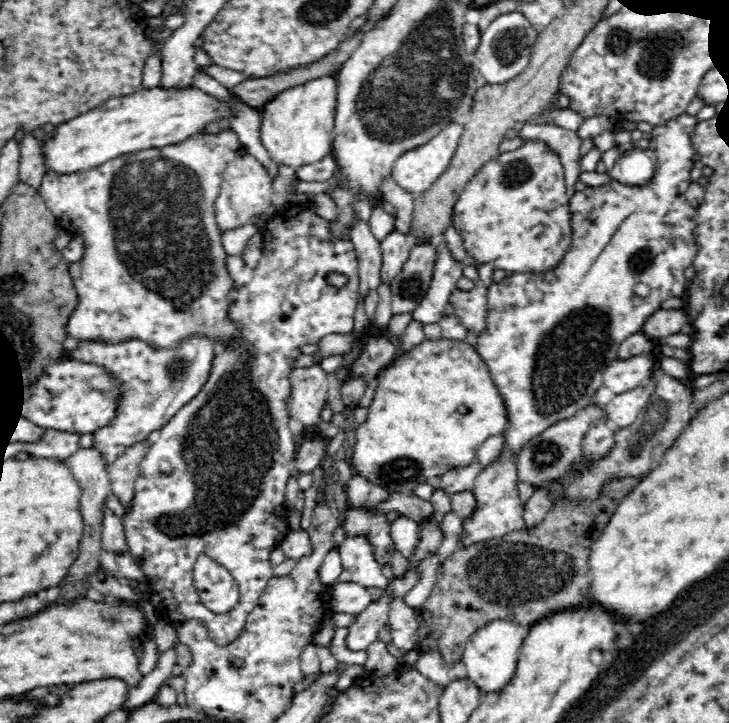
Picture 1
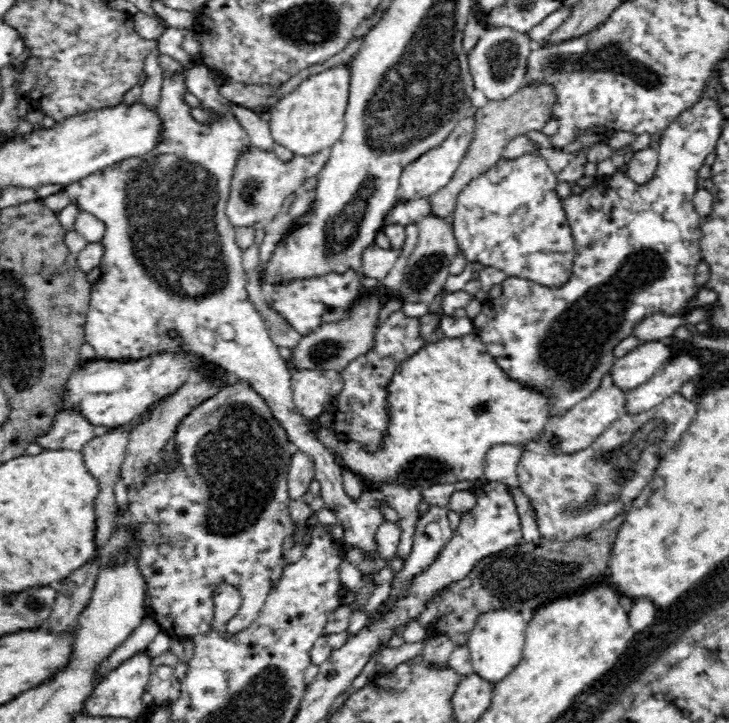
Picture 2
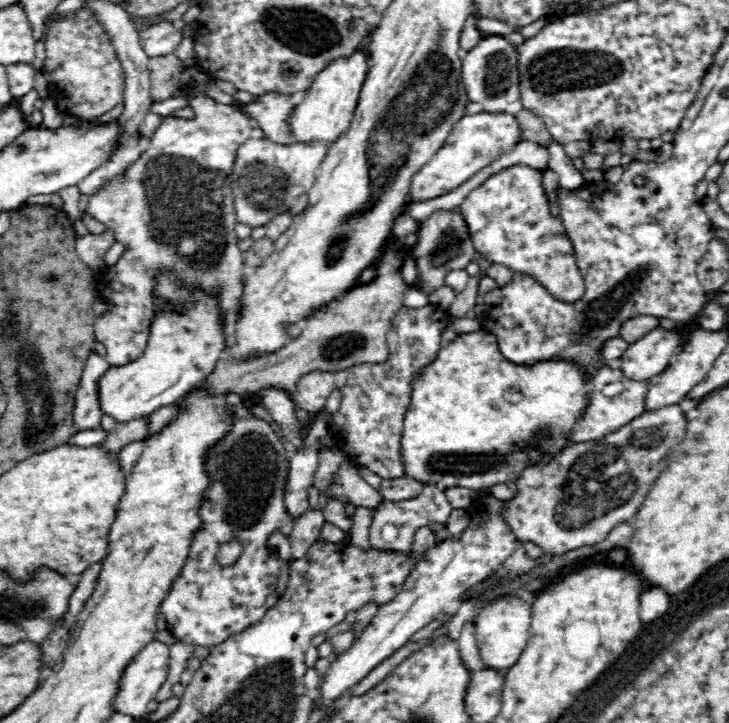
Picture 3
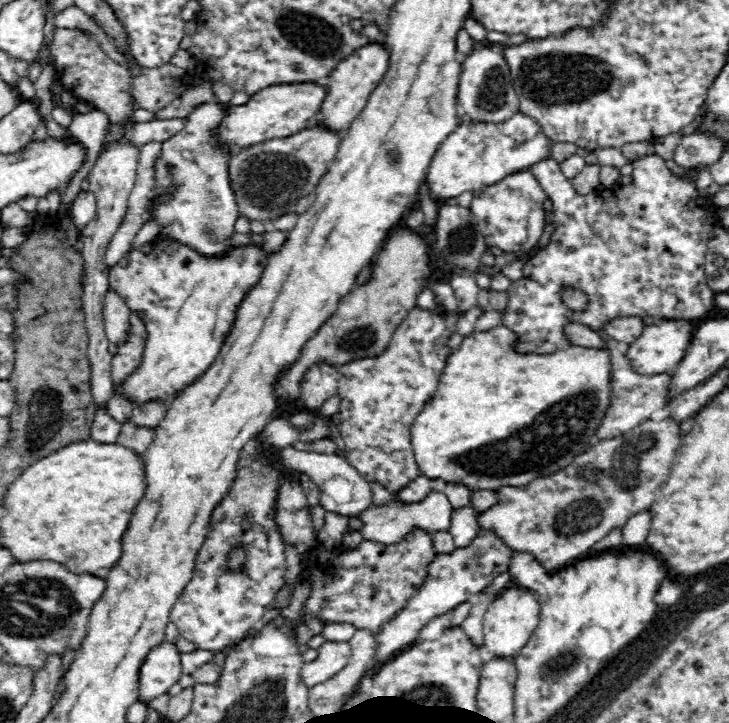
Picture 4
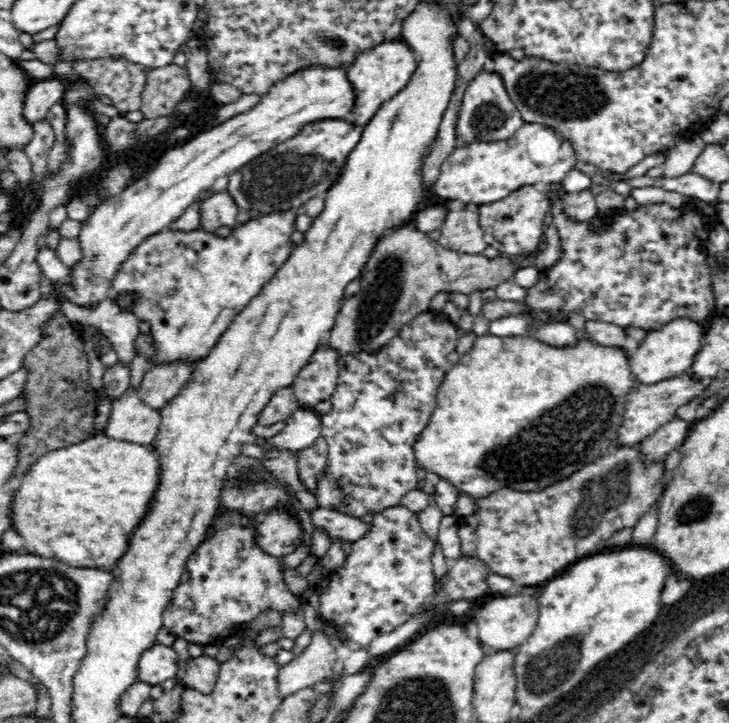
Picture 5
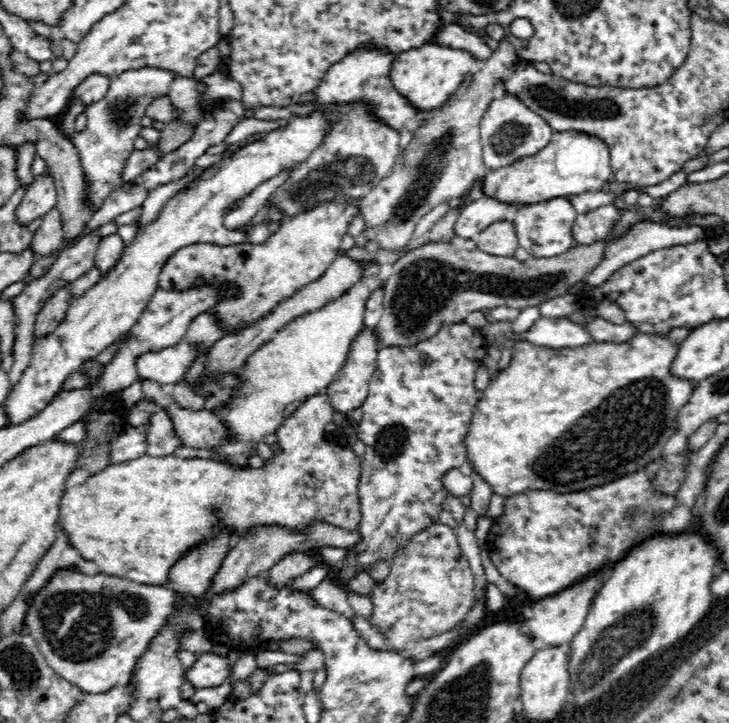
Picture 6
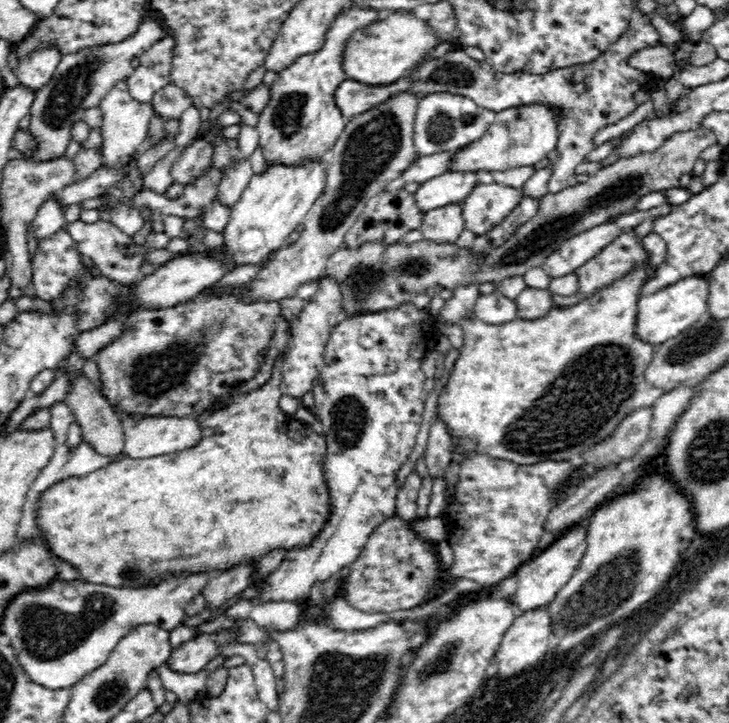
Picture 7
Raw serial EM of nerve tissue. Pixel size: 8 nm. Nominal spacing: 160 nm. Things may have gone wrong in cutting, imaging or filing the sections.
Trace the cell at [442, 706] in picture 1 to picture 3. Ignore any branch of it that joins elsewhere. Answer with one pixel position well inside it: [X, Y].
[484, 698]

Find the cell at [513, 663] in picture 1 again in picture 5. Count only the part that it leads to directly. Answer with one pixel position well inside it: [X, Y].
[504, 623]

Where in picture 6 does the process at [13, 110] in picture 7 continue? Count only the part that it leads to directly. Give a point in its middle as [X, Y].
[41, 198]

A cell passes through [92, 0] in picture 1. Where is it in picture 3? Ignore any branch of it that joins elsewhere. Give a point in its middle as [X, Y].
[83, 74]

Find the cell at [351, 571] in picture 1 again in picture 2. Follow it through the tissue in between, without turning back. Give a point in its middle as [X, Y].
[172, 263]

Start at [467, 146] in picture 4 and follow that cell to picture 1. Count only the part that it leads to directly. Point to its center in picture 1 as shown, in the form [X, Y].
[417, 171]

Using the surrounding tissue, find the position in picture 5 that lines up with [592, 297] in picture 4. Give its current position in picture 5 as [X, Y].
[588, 307]

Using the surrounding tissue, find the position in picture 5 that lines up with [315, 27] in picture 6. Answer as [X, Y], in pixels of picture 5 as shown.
[290, 17]

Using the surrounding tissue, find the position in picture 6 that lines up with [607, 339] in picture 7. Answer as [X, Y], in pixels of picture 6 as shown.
[662, 366]

